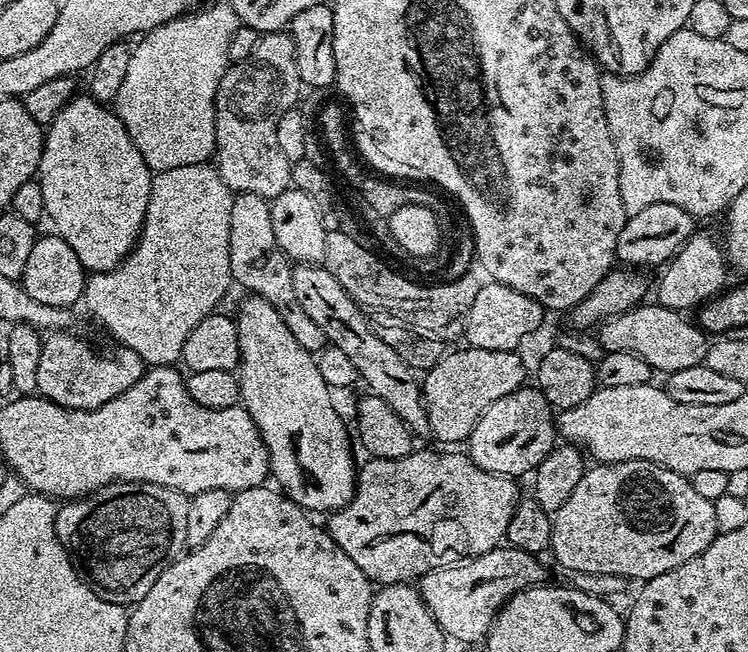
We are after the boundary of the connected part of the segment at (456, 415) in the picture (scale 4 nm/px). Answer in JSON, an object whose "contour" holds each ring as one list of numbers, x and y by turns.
{"contour":[[463,346,457,352,445,351,433,368,422,376,423,404,429,418,429,430,433,437,441,440,441,445,456,446,467,441,474,430,478,418,498,398,506,398,514,390,525,387,524,360,519,351,482,350]]}

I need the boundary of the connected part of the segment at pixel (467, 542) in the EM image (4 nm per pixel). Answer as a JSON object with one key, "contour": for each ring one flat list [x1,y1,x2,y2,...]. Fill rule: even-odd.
{"contour":[[414,450,402,458,394,458,393,460,390,458,365,459,365,464,361,463,356,473,356,490,353,492,350,502,327,517,326,527,328,533,334,538,334,542,338,542,338,546,342,546,342,550,346,550,346,554,350,554,350,559,362,569,362,574,366,574,373,585,406,584,419,581,420,577,425,576,430,570,445,568,447,564,459,564,462,560,481,556,490,550,501,547,502,541,507,537,510,518,514,518,514,510,522,496,519,486,516,485,519,483,511,476,503,476,497,472,482,470,463,451,440,451,444,452,420,452,420,450]]}

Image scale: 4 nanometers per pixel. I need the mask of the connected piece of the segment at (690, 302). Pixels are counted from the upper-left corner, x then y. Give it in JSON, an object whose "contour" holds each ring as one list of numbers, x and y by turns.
{"contour":[[703,230,697,231,683,244,679,252,663,265,659,273,661,274,660,285,657,288,655,285,654,288,655,303,682,313,687,313,688,308,699,309,700,305,725,291,729,283,727,282,728,272,730,273,730,265,721,241,719,244,714,237,707,236]]}

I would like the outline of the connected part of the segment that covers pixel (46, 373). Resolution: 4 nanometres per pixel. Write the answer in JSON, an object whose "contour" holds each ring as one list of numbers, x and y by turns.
{"contour":[[72,330,53,332,44,340,42,358,38,361,36,392,39,395,58,406,66,406,74,410,94,410,98,406,106,406,106,402,110,402,110,398,118,398,118,394,122,394,122,390,130,390,130,386,134,386,134,382,138,382,138,378,142,378,146,365,142,358,138,358,138,354,134,354,134,350,116,346,113,347,113,352,99,352,74,333,75,331]]}

